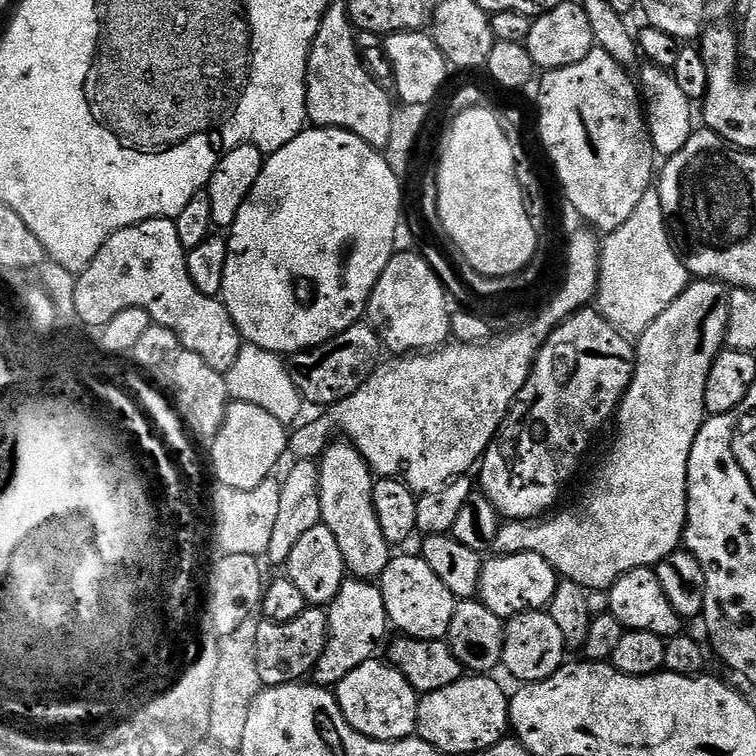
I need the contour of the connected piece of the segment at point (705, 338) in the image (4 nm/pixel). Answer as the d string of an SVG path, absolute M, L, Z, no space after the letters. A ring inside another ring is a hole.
M696 280L689 283L682 295L674 298L674 302L670 302L670 306L666 310L662 310L662 314L658 314L658 318L654 318L654 322L650 322L648 329L635 341L636 369L632 375L628 392L621 398L620 407L616 409L614 417L616 441L612 444L612 453L608 456L608 464L602 465L597 470L596 477L592 480L592 489L581 498L580 505L577 508L570 509L569 512L557 511L547 518L510 520L501 523L498 530L498 538L494 538L492 543L492 552L495 555L509 556L510 554L533 552L542 558L546 558L546 562L550 562L552 569L563 579L574 582L586 590L607 590L615 584L619 576L624 576L635 568L652 568L657 564L661 564L670 553L677 551L681 547L684 538L684 524L688 520L688 463L690 462L690 450L694 446L694 438L698 438L700 427L706 419L704 403L706 402L706 378L710 378L710 366L715 362L717 354L722 351L726 344L728 302L729 297L726 295L725 285L714 280Z

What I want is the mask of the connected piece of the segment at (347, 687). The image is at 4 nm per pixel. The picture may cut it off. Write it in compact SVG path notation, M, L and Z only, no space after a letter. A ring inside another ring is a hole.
M380 658L362 662L358 670L350 670L342 682L334 685L336 701L350 726L358 734L366 734L371 740L390 742L416 735L416 719L420 696L398 669Z

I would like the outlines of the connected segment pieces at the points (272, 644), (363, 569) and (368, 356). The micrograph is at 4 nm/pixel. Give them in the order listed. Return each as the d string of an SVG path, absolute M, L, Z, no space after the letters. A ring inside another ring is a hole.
M309 606L294 622L273 624L261 622L256 639L256 665L258 678L265 688L295 684L315 669L318 658L324 653L328 641L328 613L323 607Z
M333 442L318 458L320 470L320 522L334 534L342 549L344 567L355 579L379 581L394 552L374 510L374 473L350 442Z
M361 322L342 330L334 338L330 338L325 344L319 344L317 348L308 348L304 352L293 352L287 357L286 363L290 379L294 381L294 386L298 386L301 396L309 405L324 404L320 406L331 406L337 404L340 400L350 398L365 382L371 378L372 373L376 371L381 363L382 345L380 339L376 337L376 331L372 329L371 324Z

